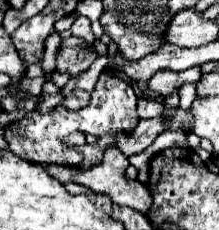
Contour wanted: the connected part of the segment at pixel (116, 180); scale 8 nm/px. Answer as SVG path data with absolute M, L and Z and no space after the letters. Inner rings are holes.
M109 146L109 150L105 150L105 154L103 154L103 160L97 166L89 166L89 170L73 170L73 166L43 166L43 168L55 180L59 180L61 184L67 184L67 182L83 184L83 186L87 186L89 190L93 190L97 194L107 194L113 200L113 204L129 206L129 208L139 210L141 214L145 214L149 210L149 206L151 206L151 194L141 182L125 178L125 168L127 166L129 166L127 156L121 150L117 150L115 146Z

